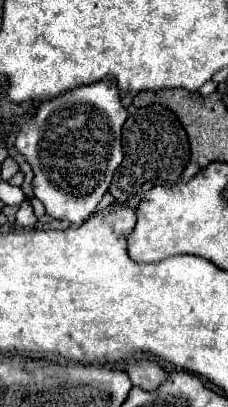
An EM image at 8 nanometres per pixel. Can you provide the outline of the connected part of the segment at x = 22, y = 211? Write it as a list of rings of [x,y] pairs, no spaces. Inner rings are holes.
[[[23,202],[23,204],[19,206],[19,212],[17,212],[17,224],[23,226],[23,228],[31,228],[35,222],[37,222],[37,218],[35,218],[35,214],[33,214],[31,204]]]

